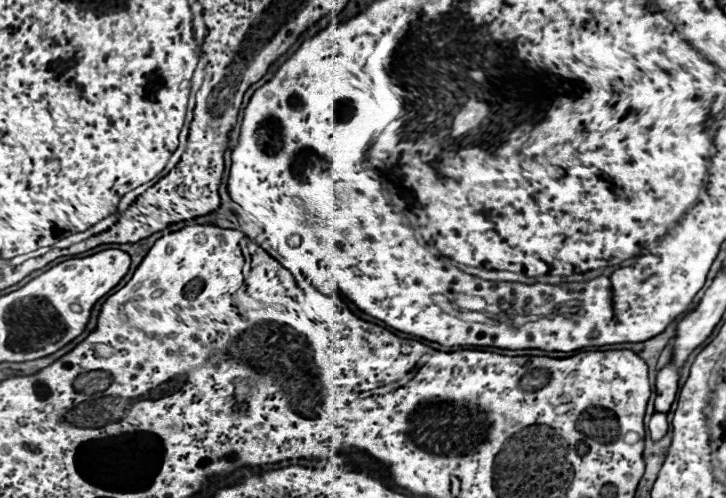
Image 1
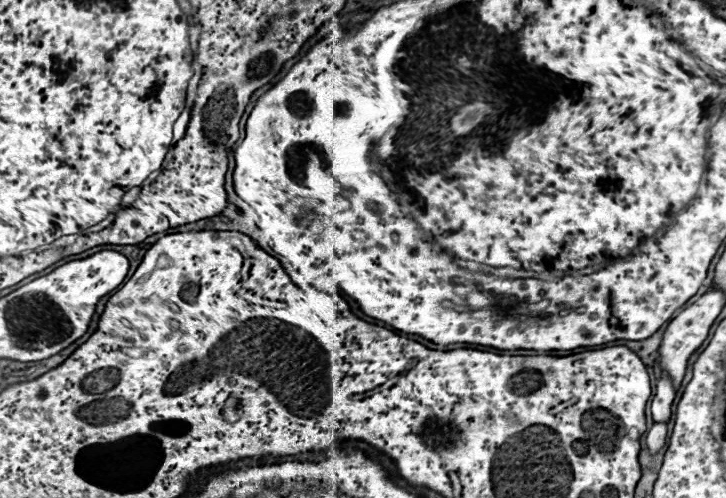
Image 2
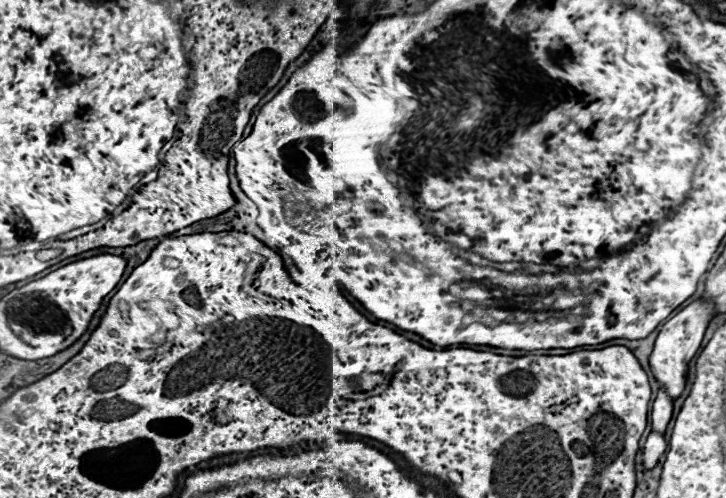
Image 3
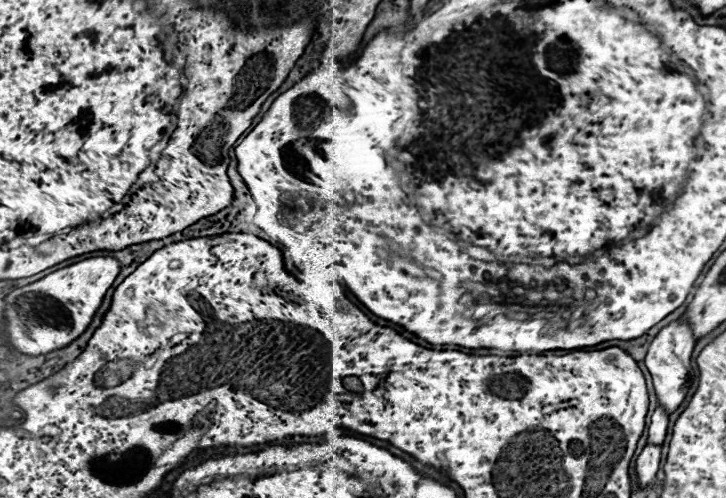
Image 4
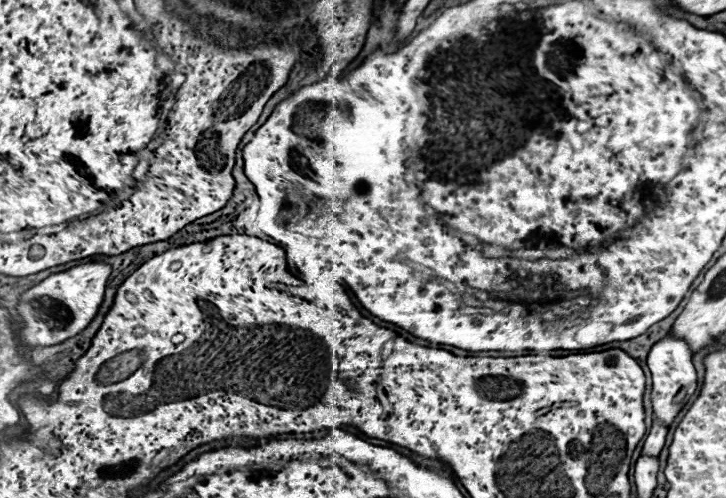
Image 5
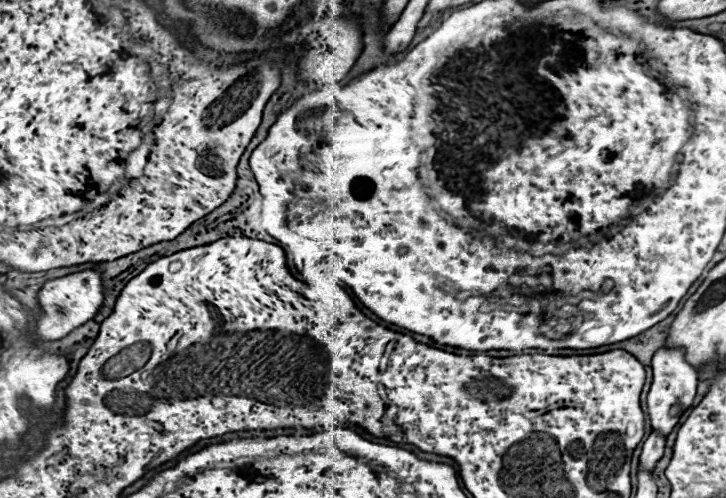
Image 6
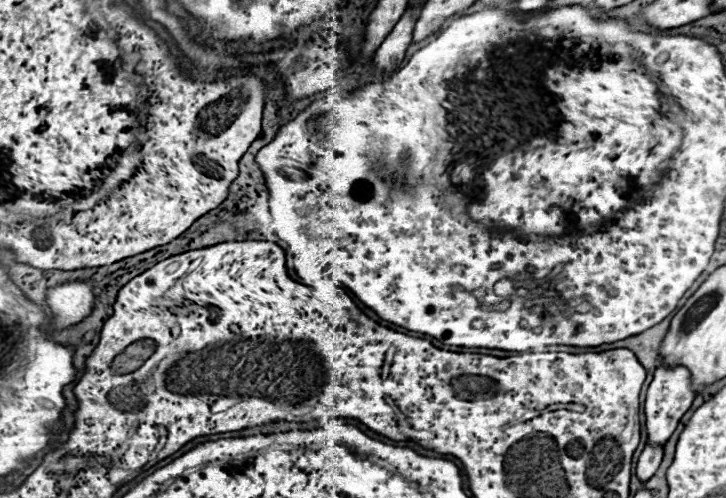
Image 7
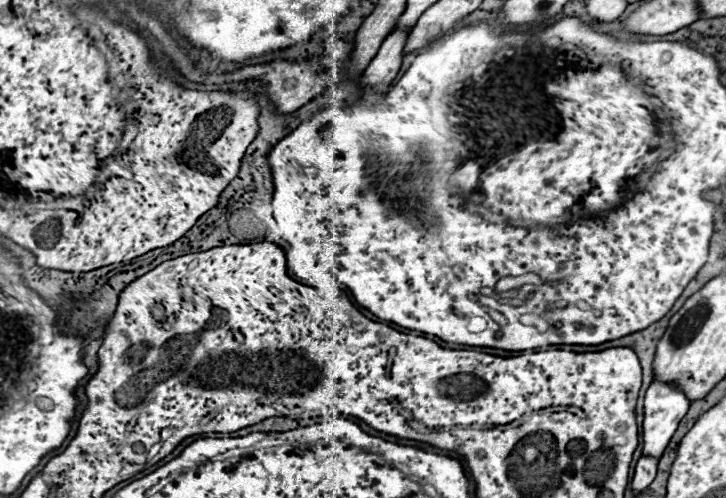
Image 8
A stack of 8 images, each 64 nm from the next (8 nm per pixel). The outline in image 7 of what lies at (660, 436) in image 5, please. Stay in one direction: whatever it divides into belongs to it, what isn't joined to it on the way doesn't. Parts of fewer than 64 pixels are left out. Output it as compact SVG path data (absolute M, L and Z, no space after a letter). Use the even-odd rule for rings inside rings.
M646 444L640 458L638 458L638 466L636 466L636 474L642 482L650 480L654 476L654 472L658 470L660 462L662 462L662 446L650 446Z

